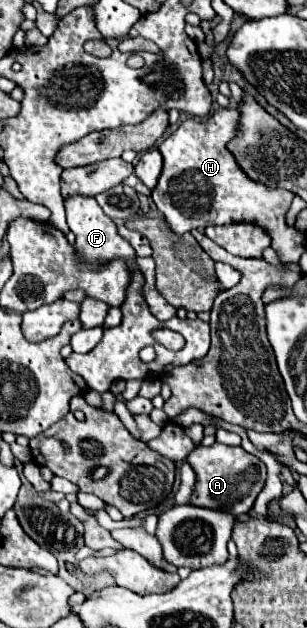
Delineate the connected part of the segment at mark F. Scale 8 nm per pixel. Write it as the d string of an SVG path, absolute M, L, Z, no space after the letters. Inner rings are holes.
M87 195L67 197L65 199L65 213L67 213L67 225L76 236L75 248L77 254L84 261L87 261L91 267L99 267L99 265L103 265L111 259L117 259L117 257L133 263L135 251L131 251L131 245L125 239L121 239L115 223L103 213L103 209L97 205L95 197L87 197Z

